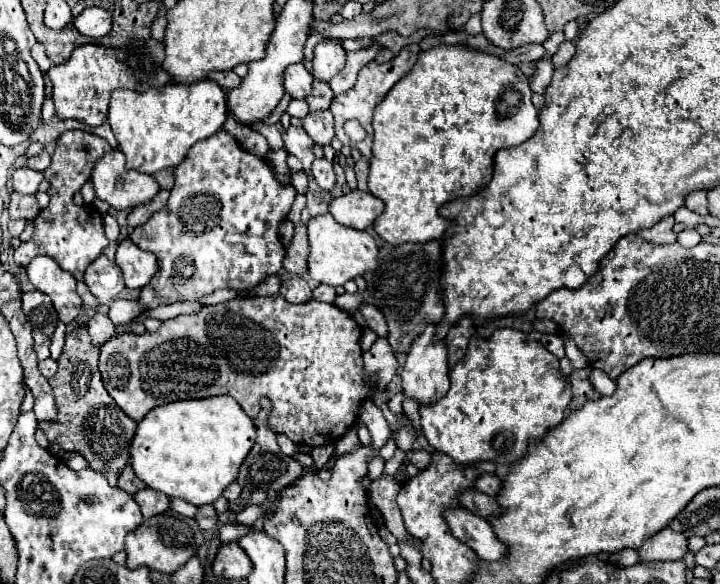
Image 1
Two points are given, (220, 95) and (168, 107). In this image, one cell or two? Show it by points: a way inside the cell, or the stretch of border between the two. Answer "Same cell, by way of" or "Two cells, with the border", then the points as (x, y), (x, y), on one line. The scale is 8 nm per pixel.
Same cell, by way of (202, 96), (185, 111), (178, 117)

